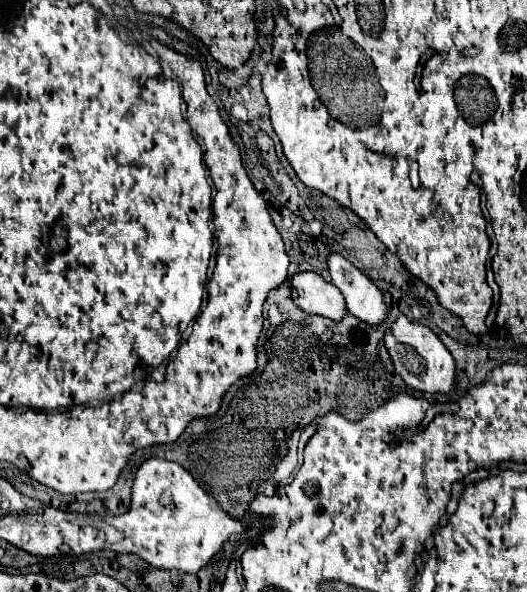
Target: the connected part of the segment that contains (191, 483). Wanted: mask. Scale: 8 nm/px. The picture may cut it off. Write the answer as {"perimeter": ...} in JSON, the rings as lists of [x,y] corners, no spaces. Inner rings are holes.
{"perimeter":[[[147,459],[141,463],[133,479],[127,513],[107,521],[115,521],[109,525],[123,535],[119,539],[119,553],[133,553],[153,567],[181,569],[183,573],[197,573],[221,549],[227,537],[245,529],[179,463],[165,459]]]}

